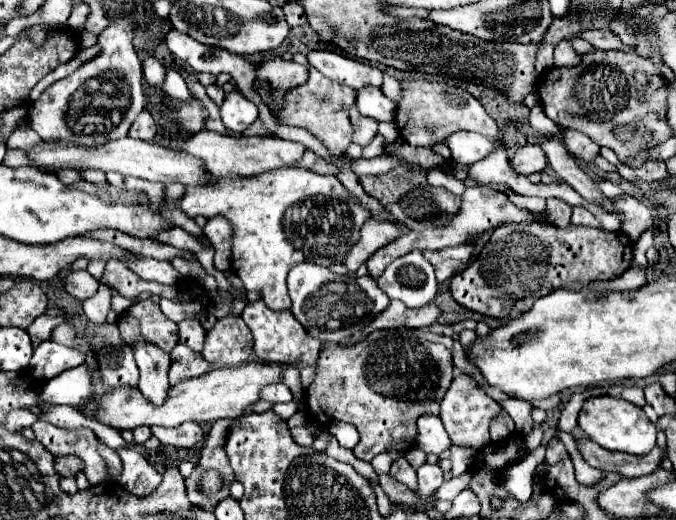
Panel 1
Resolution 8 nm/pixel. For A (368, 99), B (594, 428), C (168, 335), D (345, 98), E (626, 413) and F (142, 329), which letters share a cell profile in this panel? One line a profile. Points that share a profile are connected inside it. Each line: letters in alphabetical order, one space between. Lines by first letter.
A
B E
C F
D

